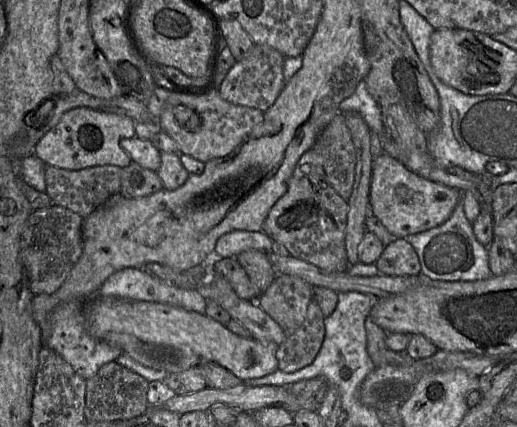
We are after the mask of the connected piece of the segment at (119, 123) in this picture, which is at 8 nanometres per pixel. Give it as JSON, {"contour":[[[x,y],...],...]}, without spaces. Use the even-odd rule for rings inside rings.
{"contour":[[[76,107],[67,111],[59,123],[38,142],[34,155],[47,165],[67,170],[102,165],[124,168],[131,164],[132,159],[120,146],[120,140],[135,136],[135,124],[134,119],[125,115]]]}

